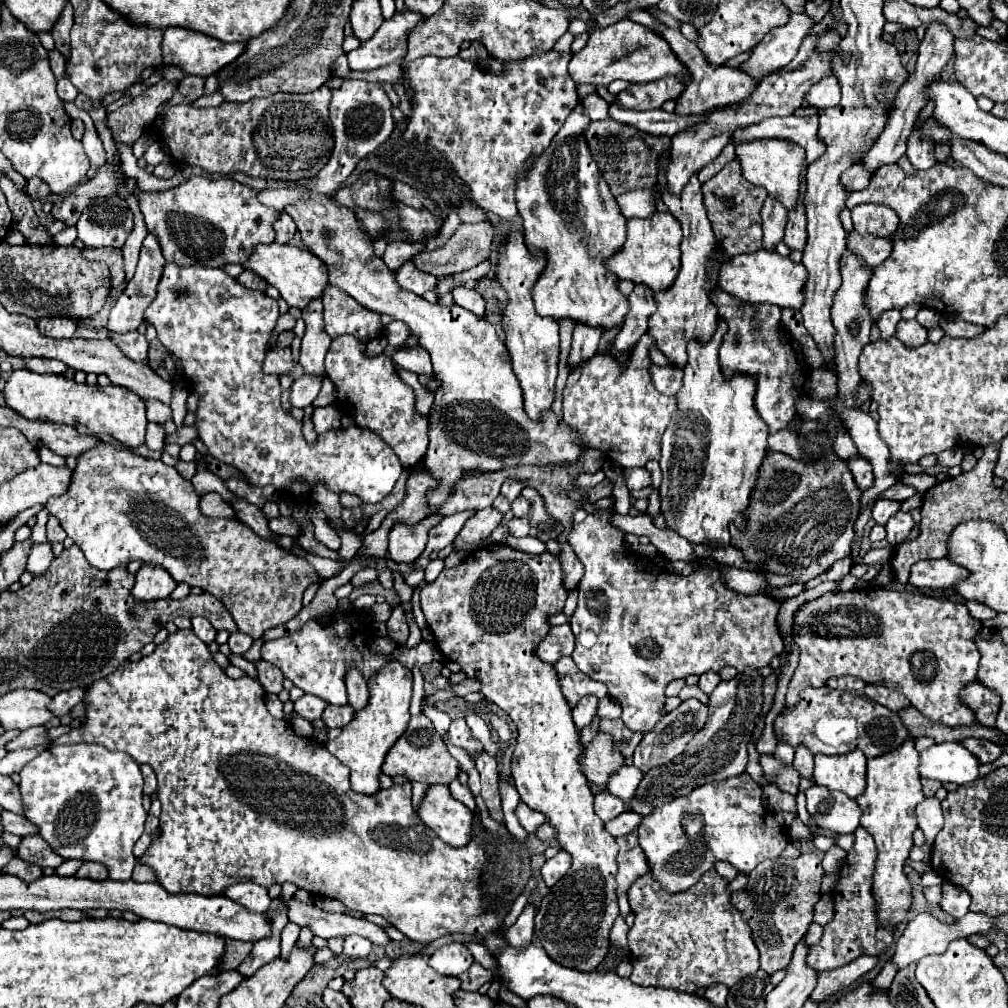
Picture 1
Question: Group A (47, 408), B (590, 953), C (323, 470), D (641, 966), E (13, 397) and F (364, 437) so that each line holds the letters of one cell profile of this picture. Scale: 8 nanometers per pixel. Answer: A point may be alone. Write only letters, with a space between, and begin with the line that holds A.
A E
B
C F
D

